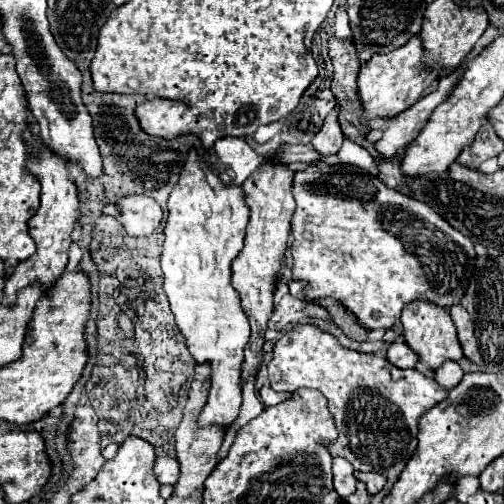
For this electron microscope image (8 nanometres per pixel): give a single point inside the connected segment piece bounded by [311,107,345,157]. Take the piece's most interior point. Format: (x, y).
(328, 141)

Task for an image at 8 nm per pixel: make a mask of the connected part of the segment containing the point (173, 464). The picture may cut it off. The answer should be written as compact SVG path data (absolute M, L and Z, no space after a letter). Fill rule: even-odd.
M157 457L155 459L155 477L159 483L169 483L173 485L177 479L179 479L179 463L177 459L171 459L171 457Z

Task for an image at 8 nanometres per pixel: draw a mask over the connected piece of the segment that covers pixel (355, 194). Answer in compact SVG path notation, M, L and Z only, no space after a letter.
M319 163L317 167L309 165L305 171L297 171L295 179L293 179L293 195L297 201L297 211L295 211L293 223L291 223L291 227L293 227L293 243L291 243L293 279L307 281L307 289L305 289L307 301L321 299L321 297L333 297L341 305L345 305L345 309L349 309L349 313L353 313L353 317L359 319L359 325L363 325L363 329L373 331L373 329L391 329L395 325L395 321L399 319L401 309L415 299L431 301L431 303L447 309L447 307L455 305L455 301L461 301L463 293L467 291L467 283L471 279L471 273L475 269L475 259L477 259L473 243L469 237L463 237L457 229L453 229L443 217L439 217L439 213L435 213L435 209L431 209L429 205L423 205L421 201L415 201L413 197L407 197L395 189L389 189L377 177L371 177L367 173L347 173L343 167L329 167L325 163Z

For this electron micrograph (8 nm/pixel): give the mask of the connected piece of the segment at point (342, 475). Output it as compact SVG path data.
M343 457L333 459L333 487L339 493L339 497L347 497L355 491L357 479L353 477L351 463Z

